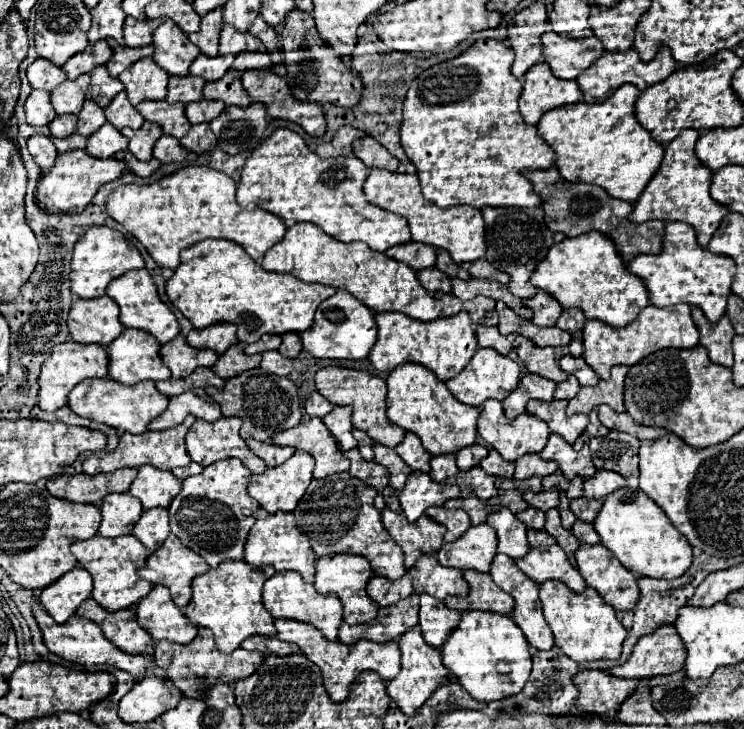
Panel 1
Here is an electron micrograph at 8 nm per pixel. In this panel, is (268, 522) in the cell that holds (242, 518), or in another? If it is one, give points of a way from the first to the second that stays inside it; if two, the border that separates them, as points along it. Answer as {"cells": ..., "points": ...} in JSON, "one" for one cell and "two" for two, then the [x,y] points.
{"cells":"two","points":[[243,560],[244,547],[250,529],[252,528],[252,525],[254,525],[255,523],[255,510],[259,509],[259,507]]}

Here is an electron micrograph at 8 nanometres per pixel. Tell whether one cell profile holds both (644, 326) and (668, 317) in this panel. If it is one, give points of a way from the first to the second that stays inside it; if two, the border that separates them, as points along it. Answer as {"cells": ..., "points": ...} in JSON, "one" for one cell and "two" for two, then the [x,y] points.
{"cells":"one","points":[[658,325]]}

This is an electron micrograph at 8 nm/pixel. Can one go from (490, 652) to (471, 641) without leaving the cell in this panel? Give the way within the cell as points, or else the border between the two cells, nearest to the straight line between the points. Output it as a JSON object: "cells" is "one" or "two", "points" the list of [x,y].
{"cells":"one","points":[[481,648]]}

